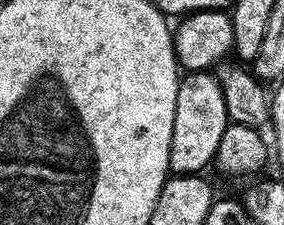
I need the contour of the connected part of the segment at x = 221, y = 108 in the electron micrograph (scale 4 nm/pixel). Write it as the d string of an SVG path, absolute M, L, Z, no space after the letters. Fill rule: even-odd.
M192 72L181 83L176 101L175 128L171 141L170 172L178 175L198 175L213 165L221 141L231 122L224 92L216 76L208 72Z

